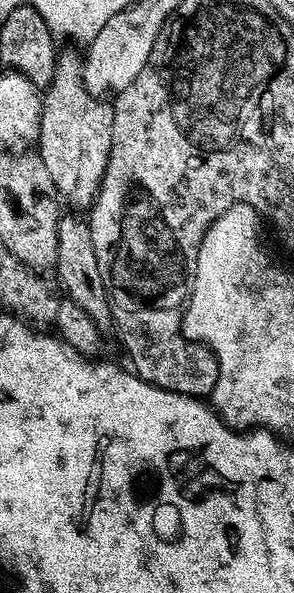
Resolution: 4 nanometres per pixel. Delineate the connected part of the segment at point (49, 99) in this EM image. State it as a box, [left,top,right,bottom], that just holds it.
[38,52,114,208]

